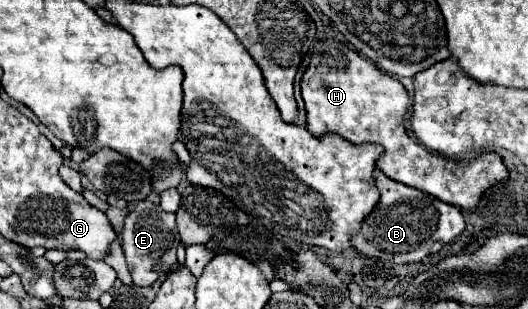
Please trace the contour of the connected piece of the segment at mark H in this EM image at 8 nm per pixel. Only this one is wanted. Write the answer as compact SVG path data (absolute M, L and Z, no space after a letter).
M325 40L315 44L311 64L301 82L301 94L307 108L307 130L313 136L337 134L351 144L381 144L385 154L377 160L377 166L385 176L427 192L451 206L475 210L483 192L509 178L503 160L493 152L481 154L469 163L452 161L411 140L403 126L411 102L405 86L393 76L383 74L373 62L361 58L343 42Z

